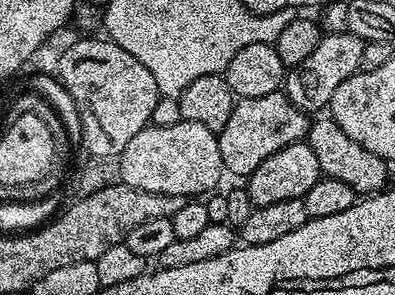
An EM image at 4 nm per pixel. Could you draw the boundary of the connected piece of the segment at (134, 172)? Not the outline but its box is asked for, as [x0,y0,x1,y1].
[117,119,224,197]

